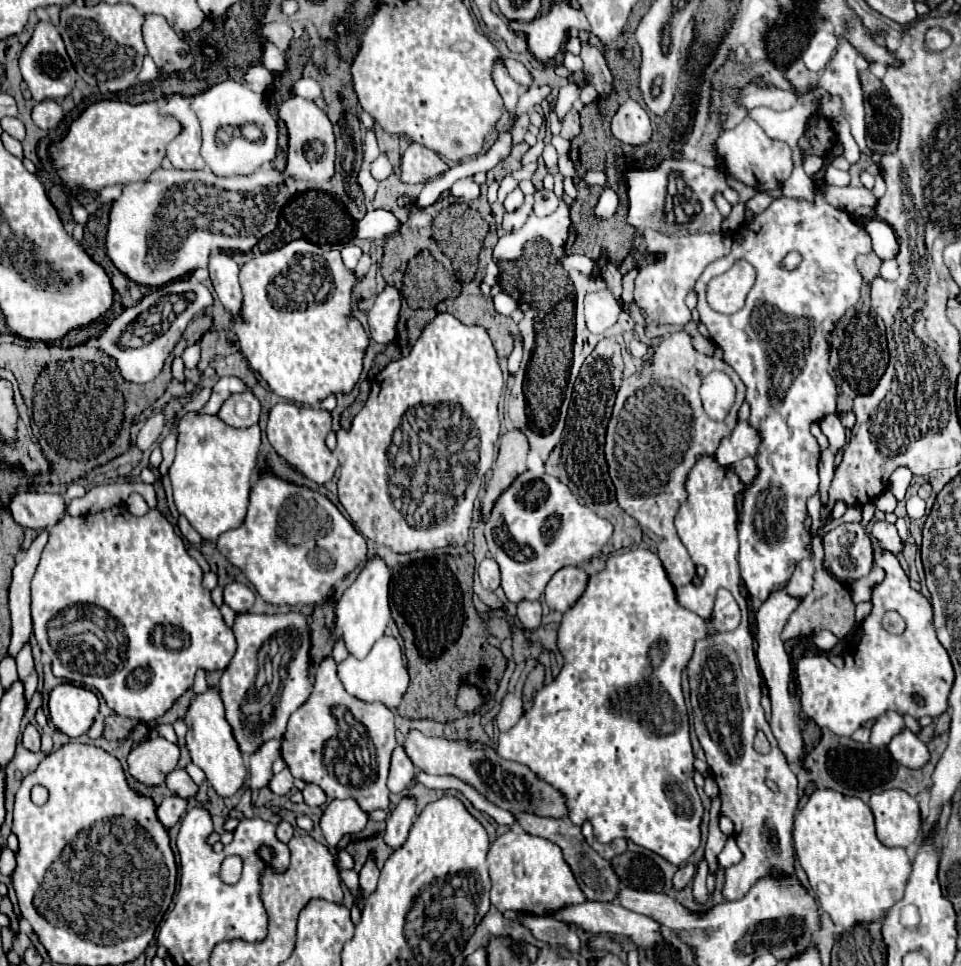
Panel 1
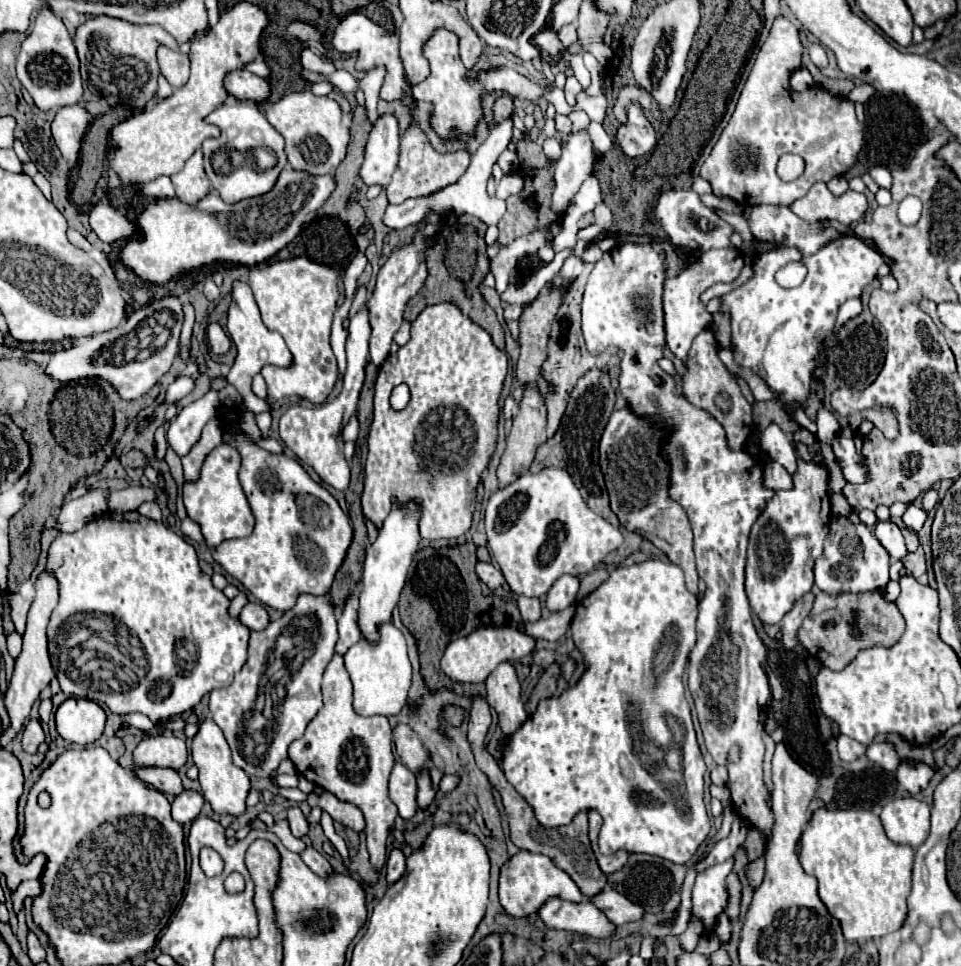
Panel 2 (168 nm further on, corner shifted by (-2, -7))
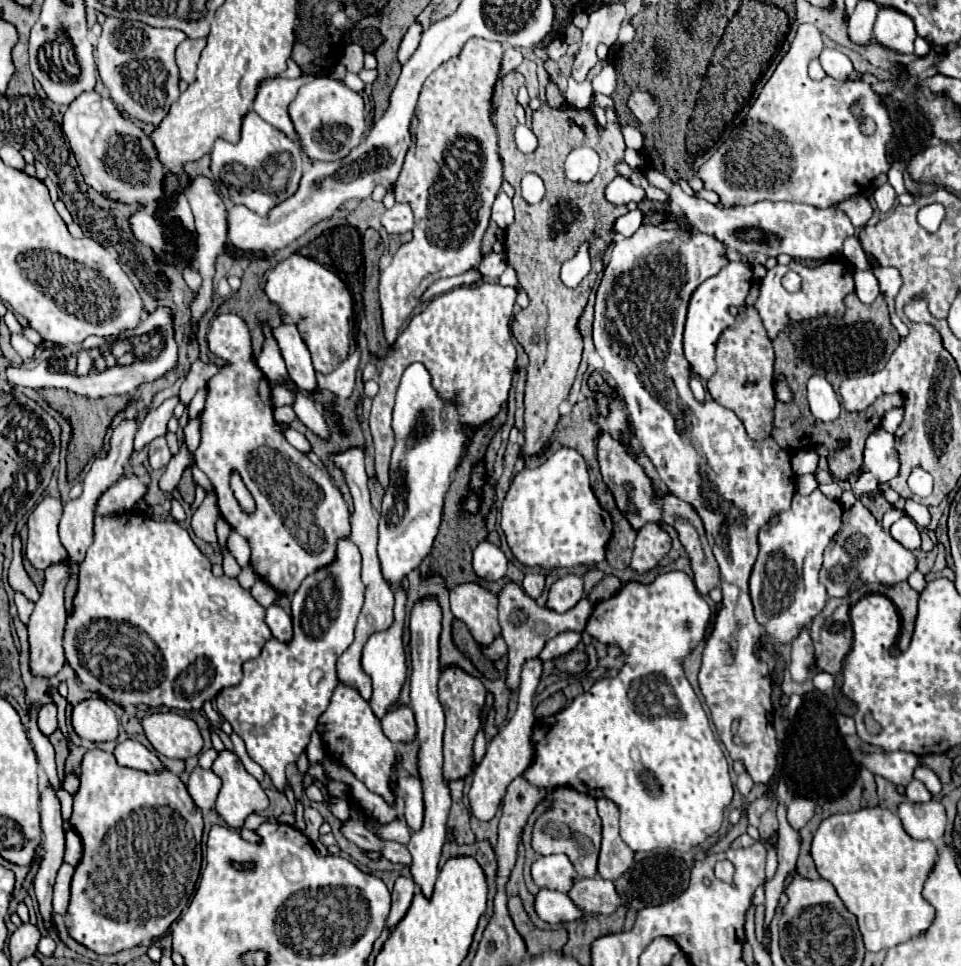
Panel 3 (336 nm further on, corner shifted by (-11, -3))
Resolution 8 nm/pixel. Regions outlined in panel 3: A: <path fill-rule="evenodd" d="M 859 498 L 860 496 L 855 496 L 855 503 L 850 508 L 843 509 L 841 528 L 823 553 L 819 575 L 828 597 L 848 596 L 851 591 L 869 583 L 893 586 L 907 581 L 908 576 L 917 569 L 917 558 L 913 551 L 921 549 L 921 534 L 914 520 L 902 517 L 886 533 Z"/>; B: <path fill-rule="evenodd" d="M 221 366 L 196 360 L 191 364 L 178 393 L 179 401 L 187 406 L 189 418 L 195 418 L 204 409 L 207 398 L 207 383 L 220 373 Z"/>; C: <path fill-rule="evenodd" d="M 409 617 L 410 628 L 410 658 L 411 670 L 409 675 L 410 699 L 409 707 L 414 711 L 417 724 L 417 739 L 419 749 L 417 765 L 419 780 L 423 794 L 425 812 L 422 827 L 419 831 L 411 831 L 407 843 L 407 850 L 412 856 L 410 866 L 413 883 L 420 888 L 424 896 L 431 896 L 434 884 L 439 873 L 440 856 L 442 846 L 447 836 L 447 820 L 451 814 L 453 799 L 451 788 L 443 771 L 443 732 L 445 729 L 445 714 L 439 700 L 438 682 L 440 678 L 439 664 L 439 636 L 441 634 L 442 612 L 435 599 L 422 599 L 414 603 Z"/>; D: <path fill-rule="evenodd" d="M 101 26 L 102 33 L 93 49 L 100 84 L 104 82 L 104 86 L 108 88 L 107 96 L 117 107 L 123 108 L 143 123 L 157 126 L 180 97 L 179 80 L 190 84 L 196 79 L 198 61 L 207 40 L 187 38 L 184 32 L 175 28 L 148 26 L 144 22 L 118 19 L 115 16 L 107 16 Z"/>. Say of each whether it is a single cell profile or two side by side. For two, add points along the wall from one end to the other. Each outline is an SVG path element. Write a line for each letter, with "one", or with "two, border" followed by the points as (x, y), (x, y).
A: two, border (888, 533), (900, 543), (912, 551)
B: two, border (205, 386), (202, 386), (193, 395), (187, 407)
C: one
D: two, border (186, 36), (174, 51), (174, 61), (178, 68), (178, 75), (181, 78)

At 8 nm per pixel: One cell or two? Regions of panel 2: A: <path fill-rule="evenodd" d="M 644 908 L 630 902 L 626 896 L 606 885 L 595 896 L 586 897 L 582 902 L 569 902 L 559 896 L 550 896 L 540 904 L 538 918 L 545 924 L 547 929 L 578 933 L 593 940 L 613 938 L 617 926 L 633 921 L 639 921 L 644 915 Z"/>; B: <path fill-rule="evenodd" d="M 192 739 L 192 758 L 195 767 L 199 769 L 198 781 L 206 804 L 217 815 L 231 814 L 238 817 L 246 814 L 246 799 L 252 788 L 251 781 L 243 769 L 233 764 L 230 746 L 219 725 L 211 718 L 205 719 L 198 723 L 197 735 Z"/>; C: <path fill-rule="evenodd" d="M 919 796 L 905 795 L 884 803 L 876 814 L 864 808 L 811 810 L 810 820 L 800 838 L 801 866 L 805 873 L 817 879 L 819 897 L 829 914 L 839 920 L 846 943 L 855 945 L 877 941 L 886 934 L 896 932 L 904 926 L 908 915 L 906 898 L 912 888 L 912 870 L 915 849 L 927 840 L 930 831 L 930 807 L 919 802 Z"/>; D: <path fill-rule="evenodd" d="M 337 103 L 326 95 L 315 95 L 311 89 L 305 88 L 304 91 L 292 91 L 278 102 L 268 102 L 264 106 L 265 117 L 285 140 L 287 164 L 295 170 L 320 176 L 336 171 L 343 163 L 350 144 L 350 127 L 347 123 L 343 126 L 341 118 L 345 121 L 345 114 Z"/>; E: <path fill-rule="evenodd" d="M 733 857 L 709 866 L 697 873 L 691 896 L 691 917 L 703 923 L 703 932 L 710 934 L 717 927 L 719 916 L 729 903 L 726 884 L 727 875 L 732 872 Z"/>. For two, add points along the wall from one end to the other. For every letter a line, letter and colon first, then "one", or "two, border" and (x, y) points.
A: two, border (585, 899), (588, 899), (616, 926)
B: one
C: two, border (878, 814), (882, 828), (890, 839), (895, 843), (907, 843), (914, 849)
D: one
E: one

